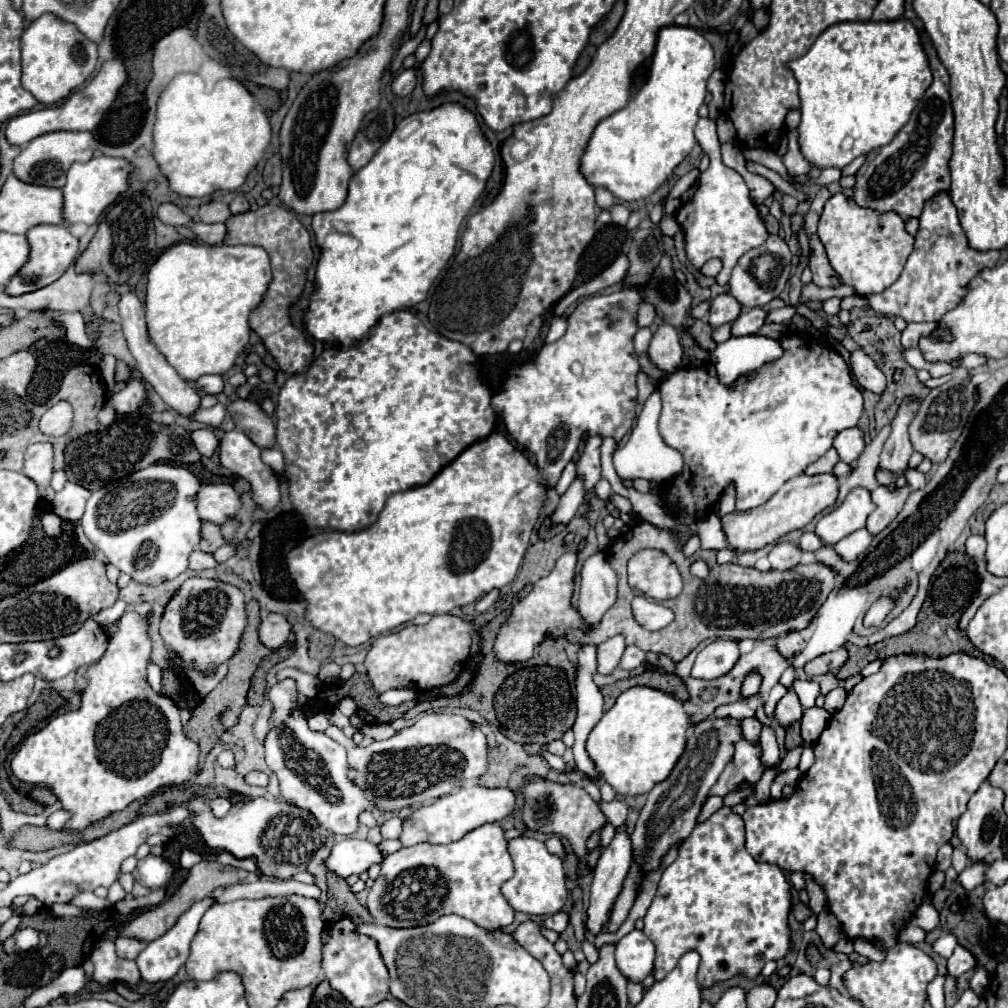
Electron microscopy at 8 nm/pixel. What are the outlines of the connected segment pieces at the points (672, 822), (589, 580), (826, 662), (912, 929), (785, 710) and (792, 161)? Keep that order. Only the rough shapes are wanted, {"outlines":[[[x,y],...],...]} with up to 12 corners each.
{"outlines":[[[692,726],[632,832],[644,872],[690,836],[742,732]],[[604,552],[584,560],[578,612],[598,624],[616,600]],[[848,650],[822,654],[810,660],[808,676],[836,672],[848,660]],[[906,924],[898,942],[918,944],[926,932],[914,924]],[[790,688],[778,702],[774,720],[788,728],[802,718],[802,706]],[[788,132],[784,156],[788,174],[808,174],[812,168],[798,148],[798,132]]]}

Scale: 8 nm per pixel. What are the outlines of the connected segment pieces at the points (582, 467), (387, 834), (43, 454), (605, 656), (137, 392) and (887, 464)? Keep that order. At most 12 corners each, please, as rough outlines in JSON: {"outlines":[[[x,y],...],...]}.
{"outlines":[[[590,436],[576,476],[592,490],[600,476],[600,436]],[[388,818],[382,826],[382,838],[398,838],[400,818]],[[52,446],[26,450],[22,474],[36,482],[42,500],[52,502]],[[622,636],[598,644],[598,672],[610,674],[624,654]],[[138,380],[110,398],[120,414],[136,412],[146,402]],[[902,404],[880,456],[880,468],[904,474],[912,454],[912,414]]]}

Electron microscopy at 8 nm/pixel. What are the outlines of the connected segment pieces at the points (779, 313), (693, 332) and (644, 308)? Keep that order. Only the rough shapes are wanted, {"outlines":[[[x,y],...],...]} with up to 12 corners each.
{"outlines":[[[796,306],[768,312],[765,323],[782,324],[791,320]],[[696,320],[690,336],[708,352],[716,348],[712,328]],[[652,304],[638,308],[638,326],[650,326],[656,312]]]}

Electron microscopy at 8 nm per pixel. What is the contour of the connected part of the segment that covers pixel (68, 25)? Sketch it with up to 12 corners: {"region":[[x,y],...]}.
{"region":[[42,14],[24,30],[22,86],[64,100],[98,62],[72,22]]}

